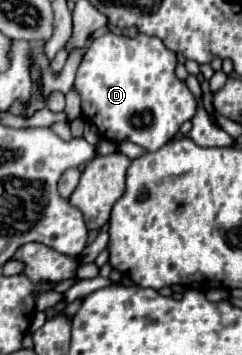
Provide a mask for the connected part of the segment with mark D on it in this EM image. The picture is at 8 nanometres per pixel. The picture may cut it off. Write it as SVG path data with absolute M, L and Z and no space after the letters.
M104 34L88 46L86 62L78 66L74 90L80 94L82 100L82 118L96 126L100 136L110 142L124 142L130 140L134 144L140 144L148 152L160 150L186 122L192 120L196 114L196 96L190 92L190 88L176 78L176 54L168 50L160 38L138 34L138 38L126 38L118 34Z

